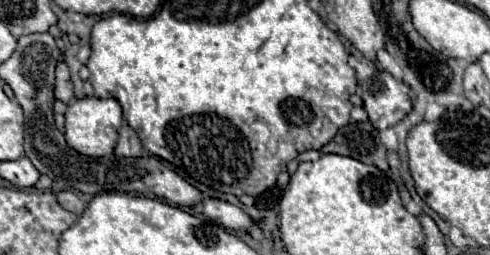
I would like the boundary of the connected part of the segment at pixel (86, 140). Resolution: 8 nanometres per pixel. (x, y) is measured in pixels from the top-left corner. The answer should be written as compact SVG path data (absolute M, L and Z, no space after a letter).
M86 96L80 100L74 100L68 106L66 112L66 140L68 144L84 154L84 156L92 156L92 158L100 158L100 156L108 156L114 152L114 146L118 142L118 128L122 124L122 106L116 98L96 98L96 96Z

